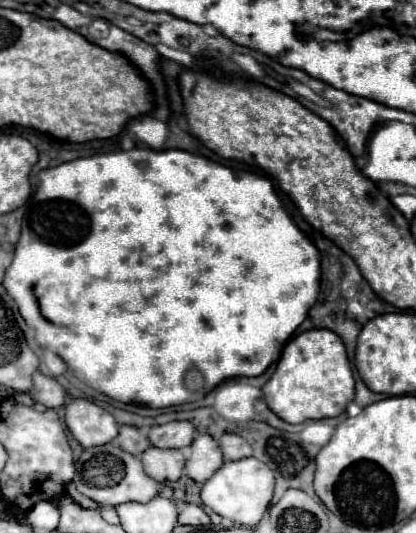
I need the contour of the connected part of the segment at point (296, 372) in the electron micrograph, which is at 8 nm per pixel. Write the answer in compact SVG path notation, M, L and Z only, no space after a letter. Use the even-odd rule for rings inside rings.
M309 329L293 337L275 367L275 373L263 387L267 407L287 423L303 423L309 419L337 417L355 397L355 381L339 335L329 329Z

